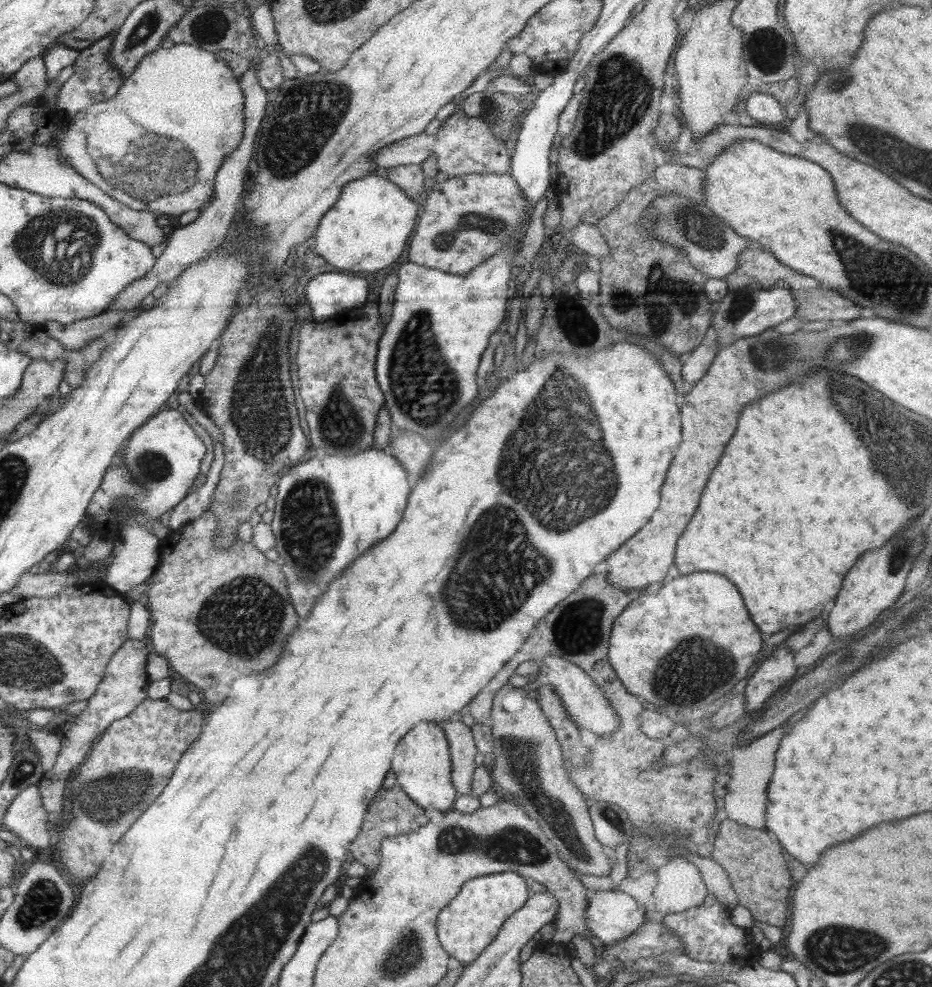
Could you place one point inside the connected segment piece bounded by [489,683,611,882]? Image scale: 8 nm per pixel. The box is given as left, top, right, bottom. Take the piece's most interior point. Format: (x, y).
(528, 763)

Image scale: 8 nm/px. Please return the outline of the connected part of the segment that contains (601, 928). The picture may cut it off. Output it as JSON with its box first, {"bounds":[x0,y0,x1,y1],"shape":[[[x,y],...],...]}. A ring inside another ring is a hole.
{"bounds":[586,890,646,943],"shape":[[[618,890],[588,892],[586,926],[598,943],[614,943],[634,933],[646,918],[646,908]]]}

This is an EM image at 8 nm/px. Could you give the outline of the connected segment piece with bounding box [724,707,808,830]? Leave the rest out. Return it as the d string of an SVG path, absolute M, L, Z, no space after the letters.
M808 707L798 710L784 726L778 726L776 730L764 734L747 746L739 746L732 750L734 758L732 758L731 779L727 786L728 793L724 798L724 809L728 813L728 818L746 826L756 827L756 829L766 829L764 804L770 776L774 773L774 754L776 754L778 742L786 731L790 732L790 725L796 719L800 719L806 711L808 711Z

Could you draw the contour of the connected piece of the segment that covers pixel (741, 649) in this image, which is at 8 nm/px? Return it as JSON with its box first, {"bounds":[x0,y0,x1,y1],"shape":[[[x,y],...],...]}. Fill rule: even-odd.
{"bounds":[609,571,764,712],"shape":[[[702,571],[679,574],[672,581],[664,582],[656,594],[643,592],[640,598],[632,600],[626,610],[616,617],[609,640],[610,666],[626,690],[634,696],[642,696],[652,704],[672,708],[676,712],[684,710],[686,706],[706,709],[746,677],[750,666],[755,664],[756,655],[763,648],[760,638],[764,636],[758,632],[758,627],[754,626],[748,614],[736,586],[722,574]]]}

